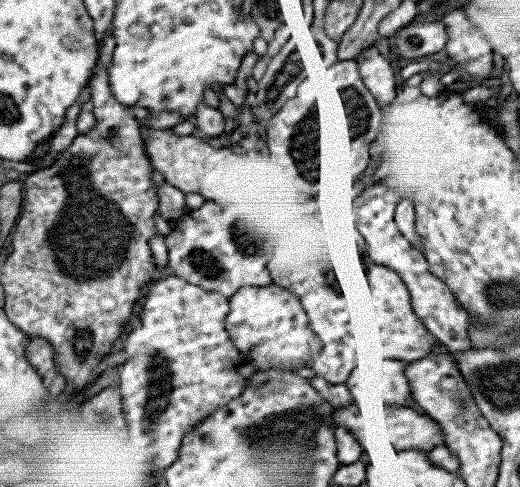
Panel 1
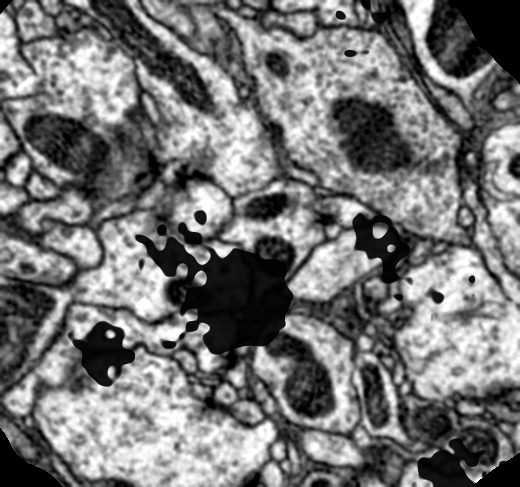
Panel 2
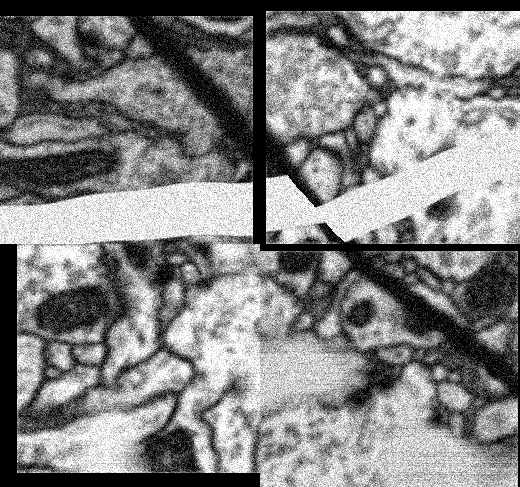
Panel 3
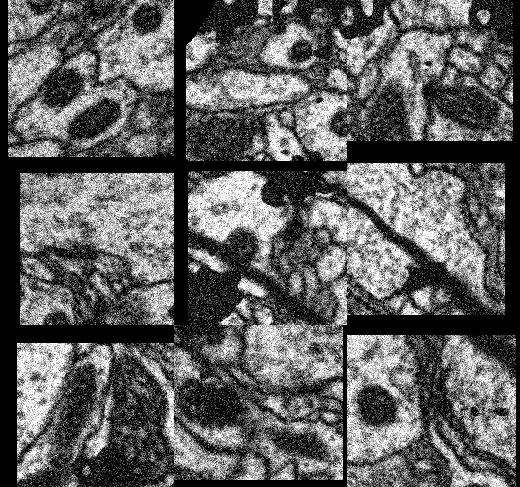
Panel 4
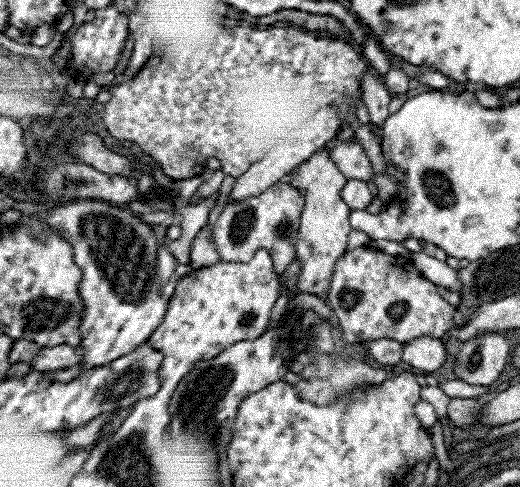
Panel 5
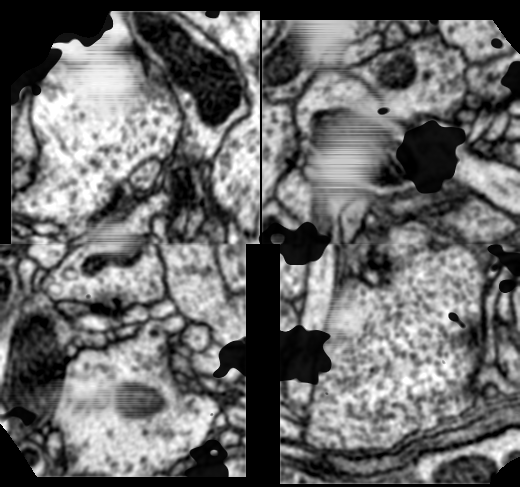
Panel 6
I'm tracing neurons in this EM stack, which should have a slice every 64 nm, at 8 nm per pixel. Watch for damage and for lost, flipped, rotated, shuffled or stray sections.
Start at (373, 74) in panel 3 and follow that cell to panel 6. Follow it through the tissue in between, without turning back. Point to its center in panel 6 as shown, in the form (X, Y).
(227, 437)

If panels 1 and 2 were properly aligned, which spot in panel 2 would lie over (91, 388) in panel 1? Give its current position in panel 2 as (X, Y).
(243, 50)

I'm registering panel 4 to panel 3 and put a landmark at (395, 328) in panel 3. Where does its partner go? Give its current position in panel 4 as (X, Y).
(36, 294)

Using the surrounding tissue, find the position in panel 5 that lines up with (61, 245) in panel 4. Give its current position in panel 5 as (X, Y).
(366, 393)

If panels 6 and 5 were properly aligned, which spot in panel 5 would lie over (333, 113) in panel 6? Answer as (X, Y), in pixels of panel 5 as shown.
(129, 303)

